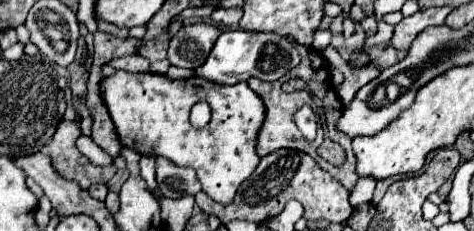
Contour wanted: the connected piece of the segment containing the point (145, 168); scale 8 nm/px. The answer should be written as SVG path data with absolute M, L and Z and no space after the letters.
M141 156L139 161L140 172L143 179L146 181L147 186L153 192L153 194L157 198L164 198L163 194L158 188L157 181L156 181L156 165L155 165L156 157L151 156Z

